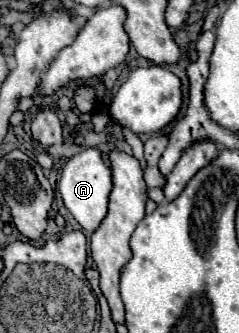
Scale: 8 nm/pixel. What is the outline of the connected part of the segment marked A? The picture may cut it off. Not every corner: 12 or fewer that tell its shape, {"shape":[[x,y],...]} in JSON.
{"shape":[[96,147],[70,157],[58,191],[94,233],[108,213],[112,169]]}

